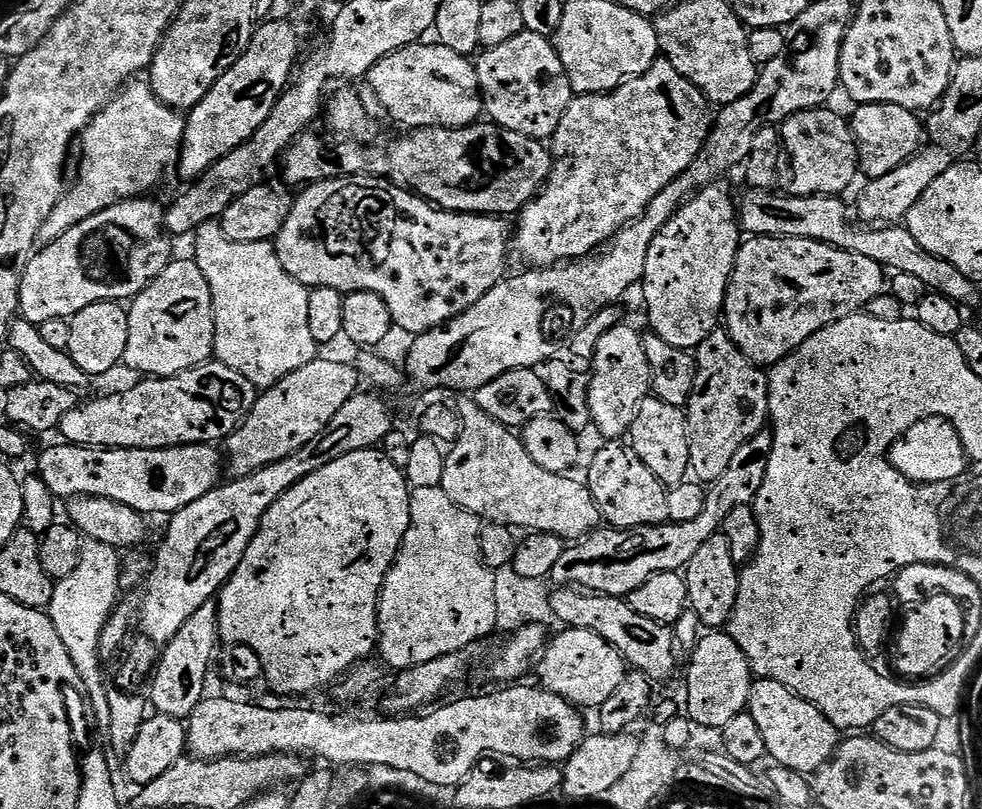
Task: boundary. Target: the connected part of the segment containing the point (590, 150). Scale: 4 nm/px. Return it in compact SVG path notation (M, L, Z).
M663 58L655 60L646 74L625 80L613 92L577 95L550 144L554 161L552 175L537 196L518 213L520 225L514 228L515 251L517 248L529 260L529 265L551 266L567 265L603 249L698 158L714 123L708 108L710 102L704 93Z

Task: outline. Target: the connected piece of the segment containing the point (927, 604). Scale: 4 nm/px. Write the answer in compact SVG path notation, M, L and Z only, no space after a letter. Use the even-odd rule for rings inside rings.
M941 594L934 595L921 604L915 605L911 610L905 611L908 613L905 614L904 621L901 622L900 629L896 632L896 652L900 655L896 660L897 670L912 676L908 678L924 678L929 674L945 672L947 668L951 667L957 659L958 653L965 647L963 634L965 633L966 618L963 616L963 608L964 605L961 604L961 601Z

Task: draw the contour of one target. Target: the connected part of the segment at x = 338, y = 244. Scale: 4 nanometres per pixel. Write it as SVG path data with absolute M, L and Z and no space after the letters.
M343 176L333 180L320 180L317 184L307 185L304 192L295 197L292 210L280 233L276 235L274 247L278 254L278 262L299 284L311 290L314 288L333 288L342 293L349 292L373 292L378 294L386 302L386 306L392 312L392 323L397 329L404 332L412 332L413 337L418 337L424 332L432 331L441 327L448 320L463 311L469 310L487 291L493 290L494 286L506 276L504 267L508 264L508 248L510 252L510 228L499 216L482 216L471 212L443 212L435 204L428 203L423 196L417 196L415 192L390 180L384 180L380 176Z

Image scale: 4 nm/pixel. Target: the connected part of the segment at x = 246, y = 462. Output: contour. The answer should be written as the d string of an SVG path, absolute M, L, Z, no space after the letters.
M317 358L311 360L302 370L294 370L294 374L286 374L286 378L279 380L271 388L261 391L256 397L256 405L250 410L250 414L240 424L240 429L233 432L226 441L226 460L231 471L236 476L248 476L251 472L262 470L274 462L282 462L290 454L302 450L306 442L318 438L324 427L350 402L350 398L357 395L356 388L362 384L362 377L355 367L343 364L340 360L323 360Z

